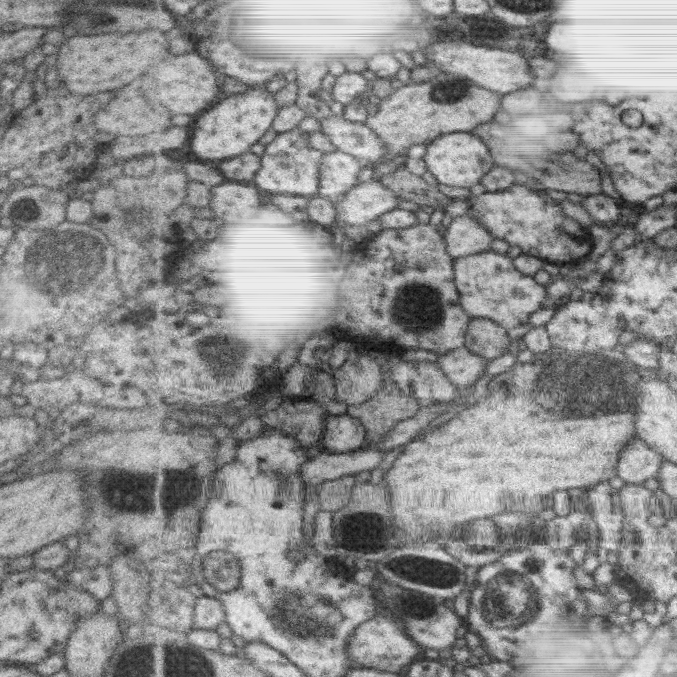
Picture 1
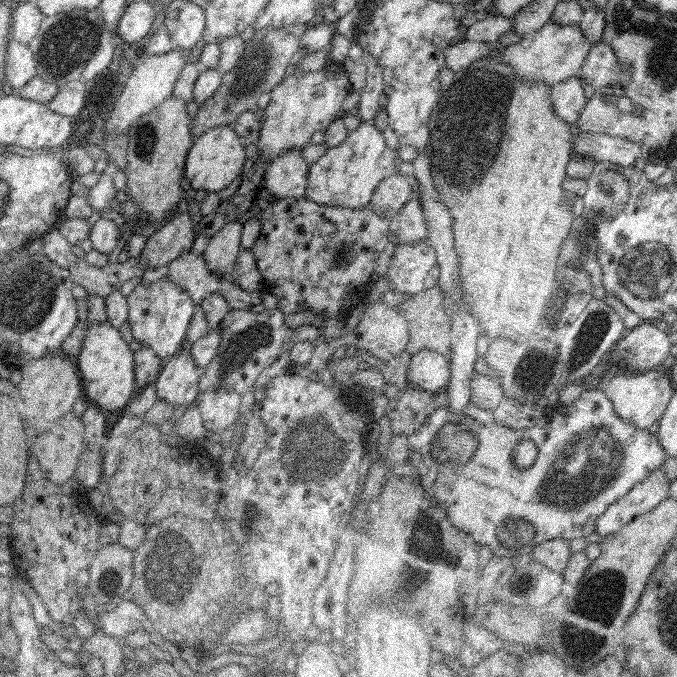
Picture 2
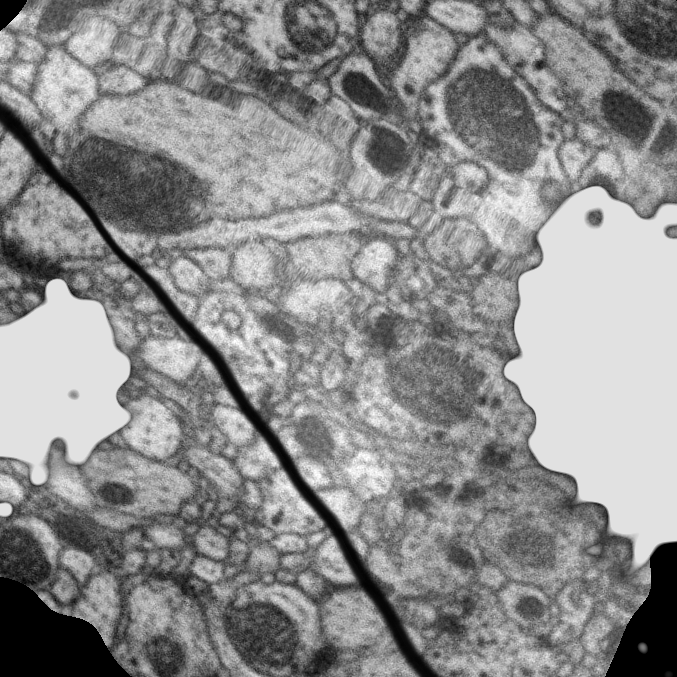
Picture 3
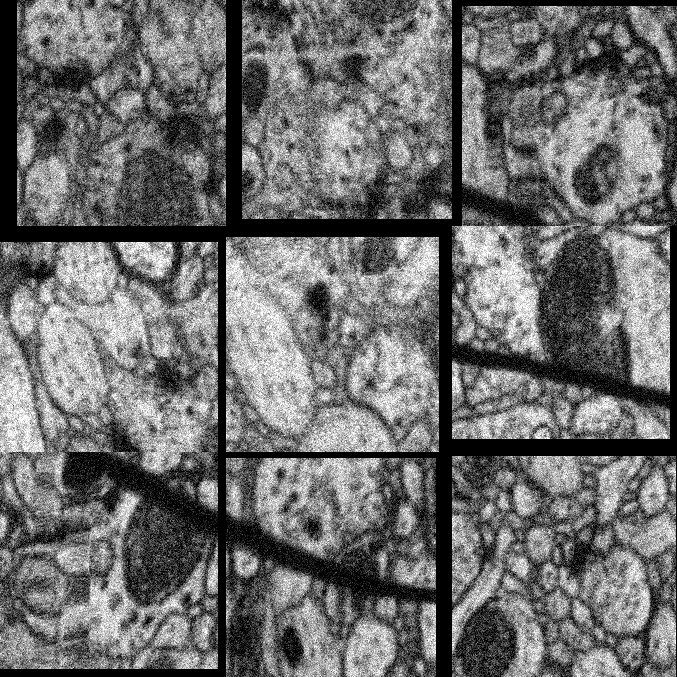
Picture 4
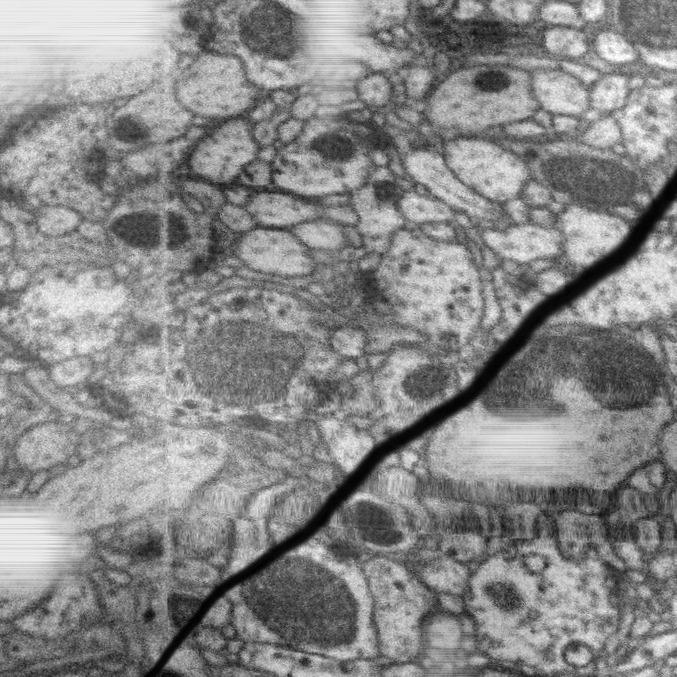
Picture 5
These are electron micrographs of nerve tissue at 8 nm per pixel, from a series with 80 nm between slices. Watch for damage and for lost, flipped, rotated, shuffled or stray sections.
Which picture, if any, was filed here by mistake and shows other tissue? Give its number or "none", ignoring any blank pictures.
none

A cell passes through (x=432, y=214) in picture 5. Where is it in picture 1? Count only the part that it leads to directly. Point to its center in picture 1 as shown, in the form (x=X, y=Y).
(x=360, y=206)

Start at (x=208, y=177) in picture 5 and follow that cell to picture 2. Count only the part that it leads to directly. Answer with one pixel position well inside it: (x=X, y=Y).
(x=105, y=360)

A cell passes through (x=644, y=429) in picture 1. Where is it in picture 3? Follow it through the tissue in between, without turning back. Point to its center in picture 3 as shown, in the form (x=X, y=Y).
(x=63, y=88)

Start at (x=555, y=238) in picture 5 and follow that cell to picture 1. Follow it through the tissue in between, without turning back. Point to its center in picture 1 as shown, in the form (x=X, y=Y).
(x=466, y=236)

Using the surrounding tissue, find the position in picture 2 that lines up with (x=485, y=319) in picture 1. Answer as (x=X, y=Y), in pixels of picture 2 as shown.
(x=372, y=194)

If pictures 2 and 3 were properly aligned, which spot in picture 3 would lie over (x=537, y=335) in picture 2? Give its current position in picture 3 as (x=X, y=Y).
(x=355, y=147)

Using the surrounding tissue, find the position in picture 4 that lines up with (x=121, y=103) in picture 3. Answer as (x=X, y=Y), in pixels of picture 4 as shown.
(x=651, y=265)

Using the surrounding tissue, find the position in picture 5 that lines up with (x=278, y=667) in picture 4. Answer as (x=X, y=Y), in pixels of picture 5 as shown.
(x=461, y=69)

